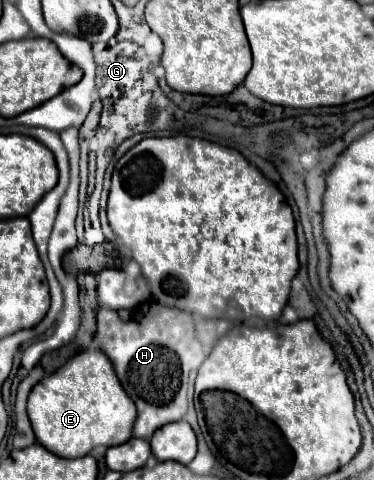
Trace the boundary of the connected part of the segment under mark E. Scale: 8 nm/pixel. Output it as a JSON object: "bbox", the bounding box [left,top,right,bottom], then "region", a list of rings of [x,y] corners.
{"bbox":[27,348,136,458],"region":[[[98,348],[78,352],[54,374],[42,378],[28,396],[27,412],[36,440],[56,456],[68,458],[84,456],[96,446],[124,444],[136,420],[136,406],[116,378],[110,358]]]}

